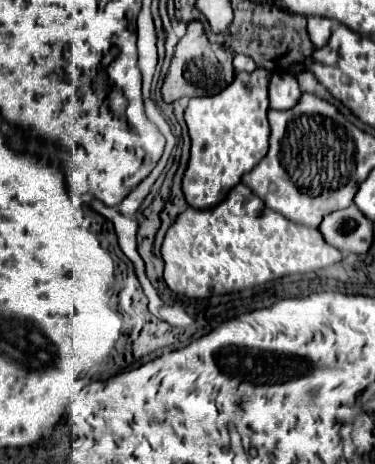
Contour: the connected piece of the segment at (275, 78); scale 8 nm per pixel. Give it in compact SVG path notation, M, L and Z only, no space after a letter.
M274 72L269 78L269 106L273 110L287 110L295 106L301 90L296 76L289 72Z

